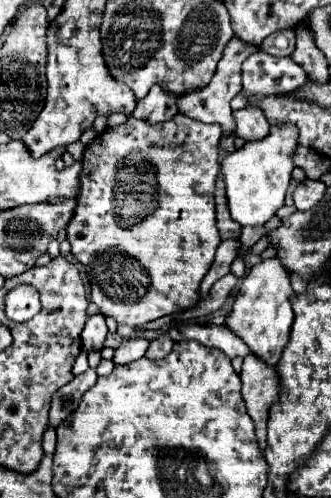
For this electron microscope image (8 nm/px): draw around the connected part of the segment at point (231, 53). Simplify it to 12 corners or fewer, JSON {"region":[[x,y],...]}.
{"region":[[232,38],[210,84],[178,98],[178,112],[234,134],[230,100],[258,48]]}

